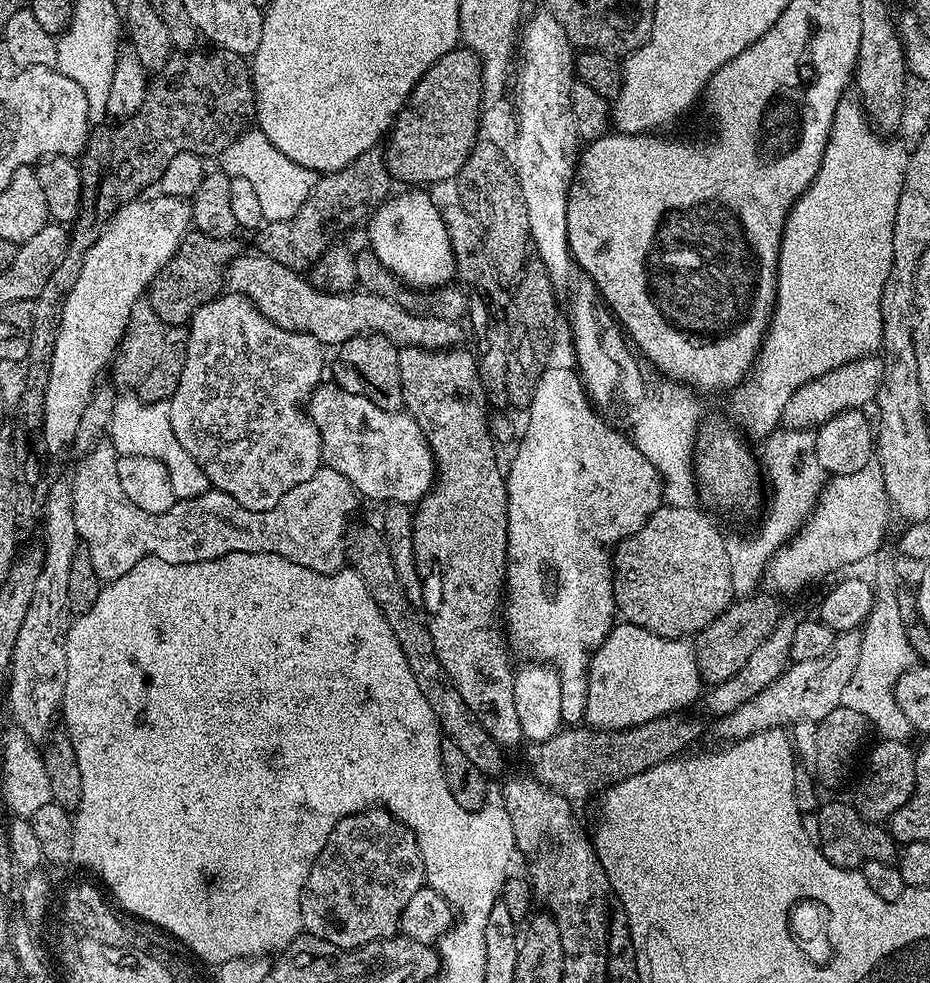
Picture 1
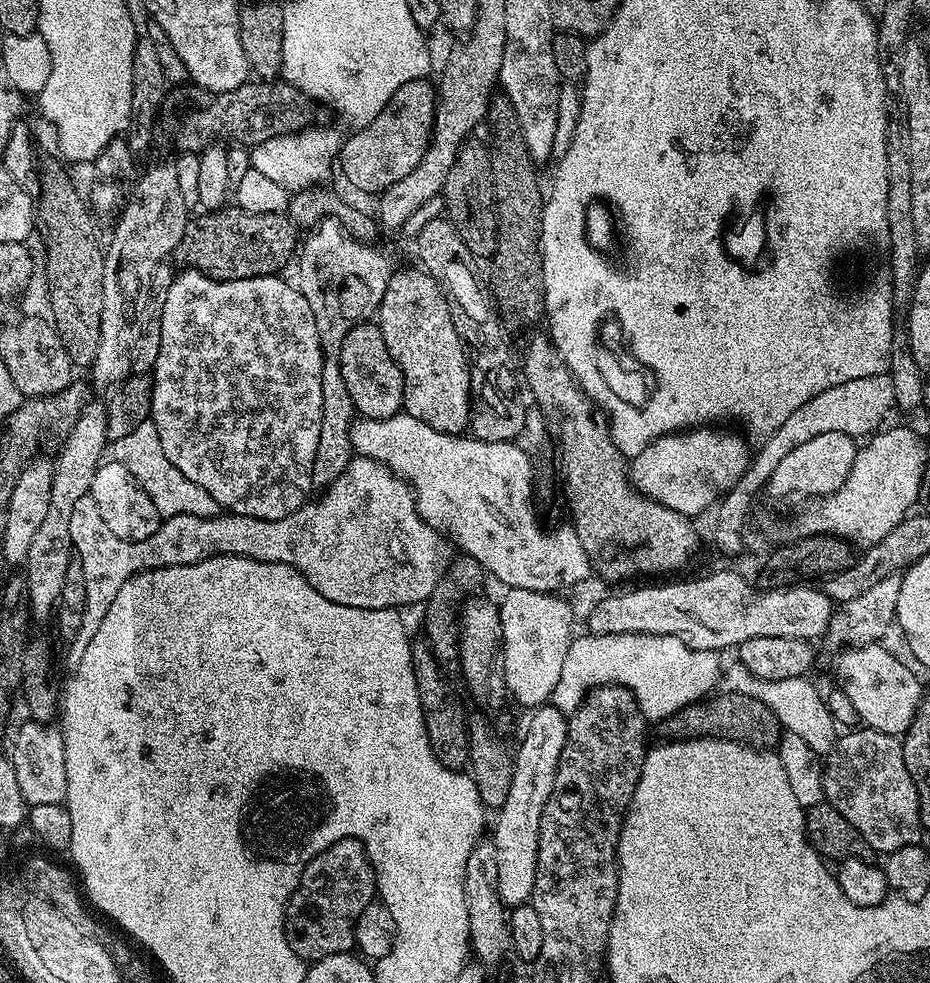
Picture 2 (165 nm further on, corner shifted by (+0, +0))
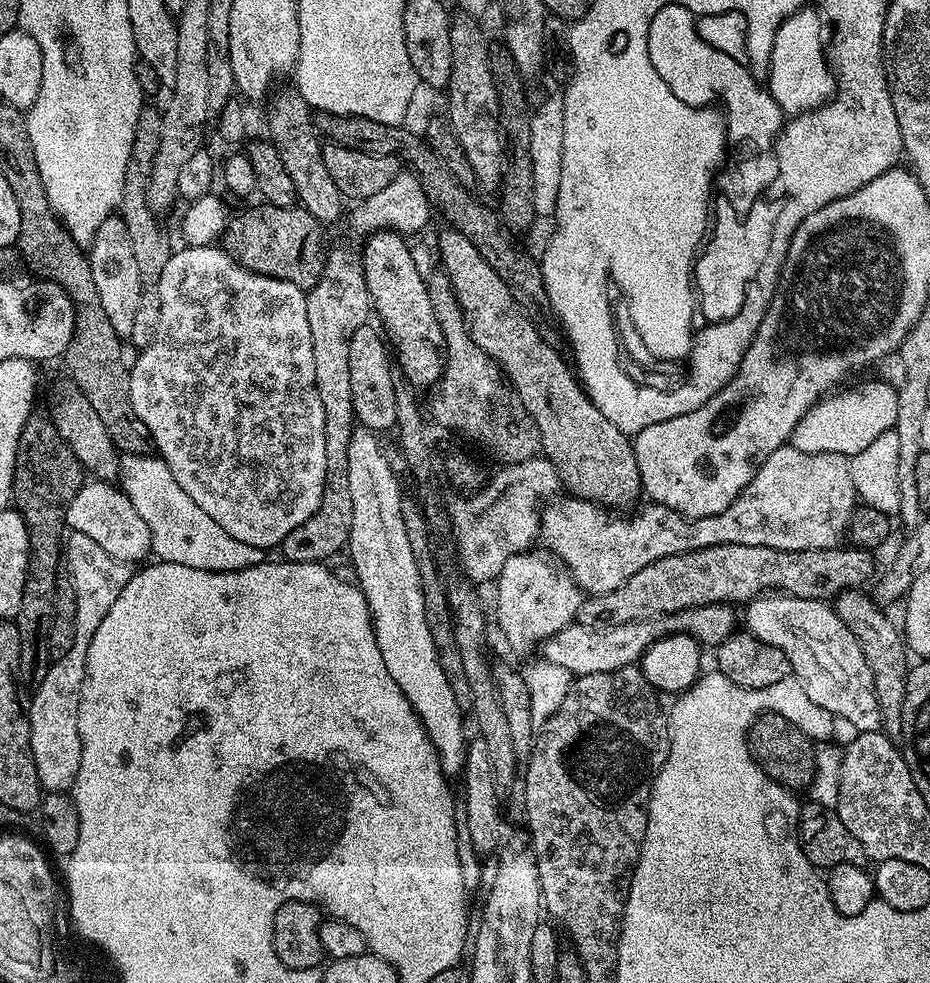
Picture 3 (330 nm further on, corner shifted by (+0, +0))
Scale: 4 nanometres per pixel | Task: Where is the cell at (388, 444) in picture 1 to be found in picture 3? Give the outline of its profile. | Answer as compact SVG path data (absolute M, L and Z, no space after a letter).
M791 446L774 450L740 497L722 514L706 518L693 520L651 502L645 503L641 512L613 514L588 500L567 499L557 499L543 509L538 540L568 569L580 591L589 596L618 590L658 558L719 544L770 546L791 552L838 548L845 543L848 524L858 507L849 457L825 452L806 454Z

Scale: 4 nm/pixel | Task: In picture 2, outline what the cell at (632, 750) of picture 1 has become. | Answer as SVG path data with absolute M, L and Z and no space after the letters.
M727 690L721 693L721 696L713 695L711 698L688 704L668 717L666 727L673 732L673 737L735 740L738 744L759 746L764 750L771 749L780 739L782 727L770 707L746 693Z

